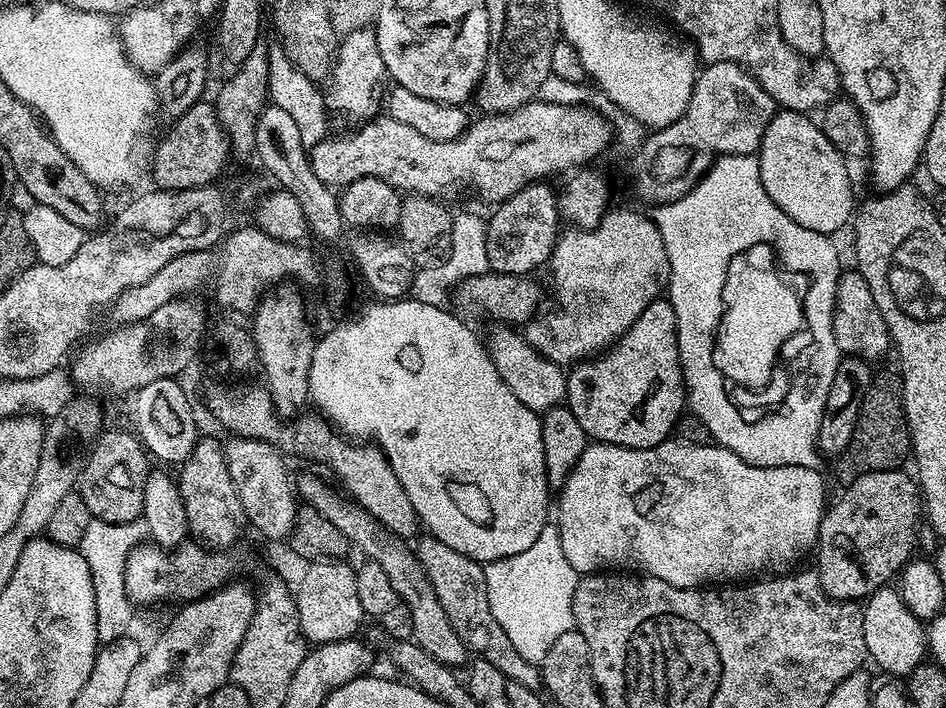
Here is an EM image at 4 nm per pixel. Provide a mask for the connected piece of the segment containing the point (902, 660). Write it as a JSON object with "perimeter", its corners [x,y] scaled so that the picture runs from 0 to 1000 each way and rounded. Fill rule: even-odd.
{"perimeter":[[[941,828],[930,831],[916,843],[912,862],[912,890],[921,934],[925,934],[938,953],[959,956],[969,939],[976,936],[981,921],[976,877],[963,864],[951,836]]]}

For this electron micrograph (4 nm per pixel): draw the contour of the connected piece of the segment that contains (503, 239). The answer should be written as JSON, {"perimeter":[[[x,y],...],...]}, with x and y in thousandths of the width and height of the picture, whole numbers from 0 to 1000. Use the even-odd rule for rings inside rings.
{"perimeter":[[[568,257],[557,260],[552,268],[548,268],[538,282],[527,284],[524,294],[514,311],[514,364],[516,379],[526,387],[539,387],[540,390],[556,390],[566,386],[566,379],[571,379],[584,366],[584,350],[588,345],[590,323],[594,312],[590,295],[590,277],[584,271],[582,258]]]}

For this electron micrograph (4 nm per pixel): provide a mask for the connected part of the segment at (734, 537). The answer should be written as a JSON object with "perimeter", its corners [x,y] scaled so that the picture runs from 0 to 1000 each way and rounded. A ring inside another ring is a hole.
{"perimeter":[[[626,624],[621,629],[617,638],[611,647],[605,667],[599,675],[595,688],[591,691],[592,698],[592,719],[587,719],[586,740],[592,749],[592,758],[594,760],[594,782],[598,782],[598,794],[603,794],[603,799],[607,799],[607,805],[611,811],[630,811],[635,805],[663,805],[668,811],[680,811],[682,814],[690,814],[700,822],[708,822],[708,828],[717,828],[718,831],[742,831],[745,828],[765,828],[771,822],[786,822],[792,816],[803,816],[809,811],[829,811],[838,801],[837,795],[849,782],[850,778],[857,775],[862,770],[867,756],[867,734],[870,732],[873,722],[873,710],[871,712],[871,678],[866,672],[866,665],[863,661],[853,661],[852,658],[839,658],[832,655],[826,661],[807,661],[805,658],[797,658],[790,655],[784,647],[780,647],[780,641],[776,641],[772,636],[758,630],[756,626],[752,627],[725,627],[722,624],[703,624],[691,630],[690,633],[659,633],[652,627],[635,627],[633,624]]]}

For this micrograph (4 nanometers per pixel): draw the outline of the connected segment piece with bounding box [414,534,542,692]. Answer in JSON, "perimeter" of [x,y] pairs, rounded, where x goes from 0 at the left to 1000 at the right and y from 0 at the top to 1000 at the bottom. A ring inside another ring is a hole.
{"perimeter":[[[455,754],[445,756],[440,766],[441,768],[438,768],[440,792],[446,799],[455,828],[459,828],[459,839],[463,839],[463,850],[467,850],[467,862],[471,862],[471,873],[476,873],[476,884],[480,884],[480,895],[488,901],[496,922],[500,928],[518,935],[518,941],[531,946],[531,952],[538,963],[556,969],[556,975],[571,977],[573,956],[570,942],[556,935],[556,929],[548,924],[548,918],[539,908],[535,890],[526,884],[526,873],[522,873],[518,862],[512,797],[497,790],[493,782],[484,782],[484,777],[476,777],[471,766]]]}

